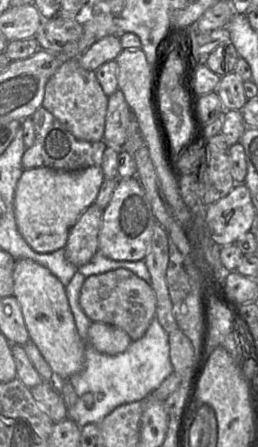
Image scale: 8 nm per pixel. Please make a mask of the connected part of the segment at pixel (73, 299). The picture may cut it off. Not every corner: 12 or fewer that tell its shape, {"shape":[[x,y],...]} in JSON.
{"shape":[[85,278],[65,286],[84,367],[69,378],[68,418],[98,424],[145,399],[174,372],[156,317],[123,353],[98,352],[79,304]]}

